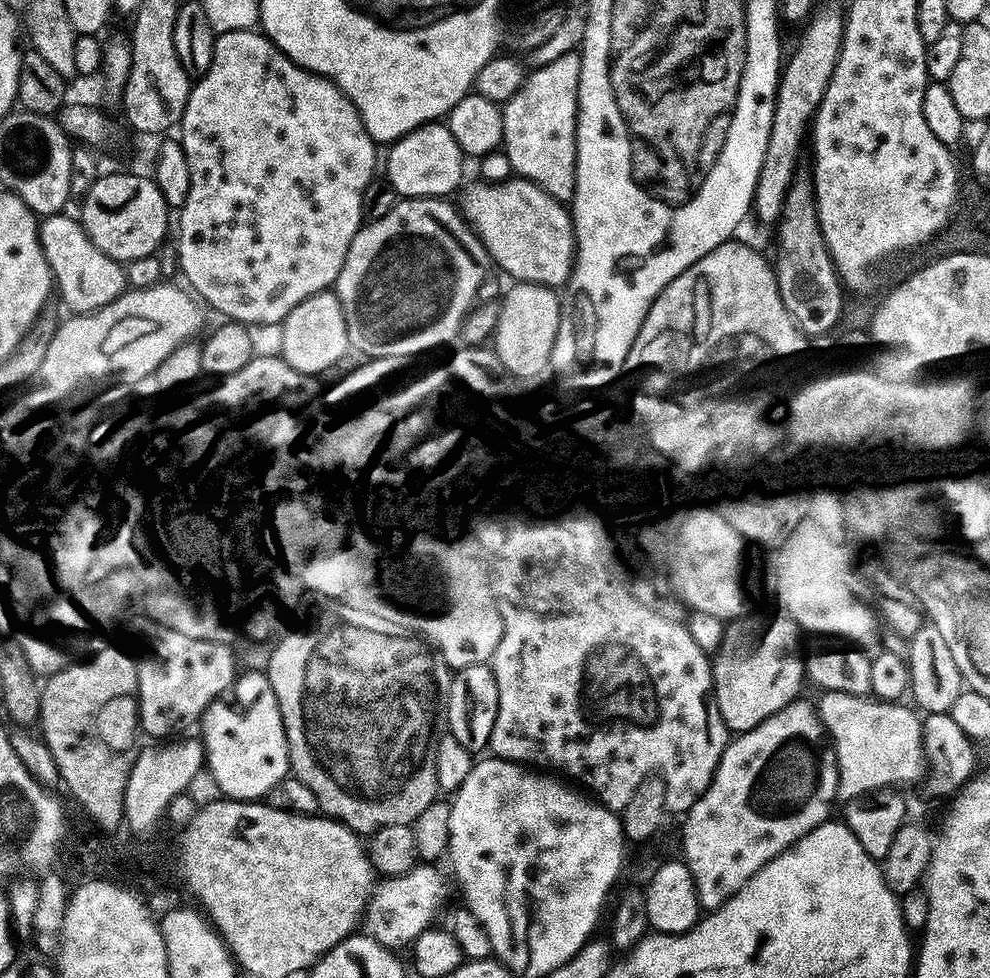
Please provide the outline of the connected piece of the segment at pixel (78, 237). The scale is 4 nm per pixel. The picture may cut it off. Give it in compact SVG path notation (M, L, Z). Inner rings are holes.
M52 214L45 220L47 221L40 232L38 230L38 239L51 266L58 294L61 294L63 302L71 309L73 315L97 312L124 295L128 288L127 273L118 276L123 265L109 257L102 260L105 255L94 246L90 246L89 239L71 216Z

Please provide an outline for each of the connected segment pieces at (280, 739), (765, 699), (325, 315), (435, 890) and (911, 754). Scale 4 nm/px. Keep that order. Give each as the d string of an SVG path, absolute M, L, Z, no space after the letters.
M265 673L244 675L235 683L234 704L219 700L211 705L200 724L206 766L223 797L244 803L269 797L291 773L289 744L281 706Z
M693 611L686 622L694 642L709 656L714 656L712 677L716 683L718 710L726 722L729 733L743 734L762 726L762 722L777 716L798 700L800 687L806 684L806 660L800 657L802 629L787 615L777 620L741 619L733 623L724 636L725 623L710 614Z
M333 291L318 293L296 306L284 320L282 331L282 358L299 373L309 378L334 369L351 351L349 328L346 326L345 310Z
M418 866L410 874L394 876L383 881L368 901L366 932L383 948L401 950L407 944L421 939L433 927L436 915L444 908L448 896L448 884L436 866Z
M825 692L819 698L818 720L821 725L824 723L823 731L828 736L832 735L831 747L836 753L836 764L840 771L839 795L844 800L859 801L864 798L859 796L864 796L867 792L880 794L885 790L900 790L903 784L925 779L924 725L921 717L911 707L903 708L904 704L900 702L885 703L876 698L851 696L845 692Z

